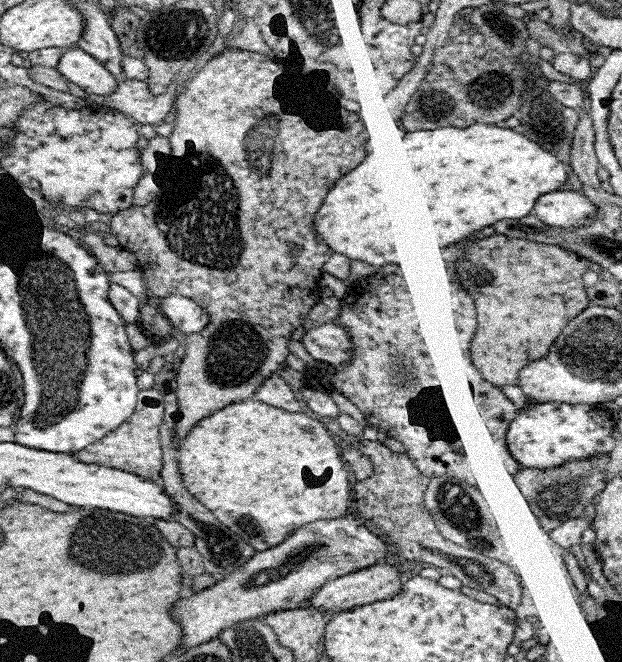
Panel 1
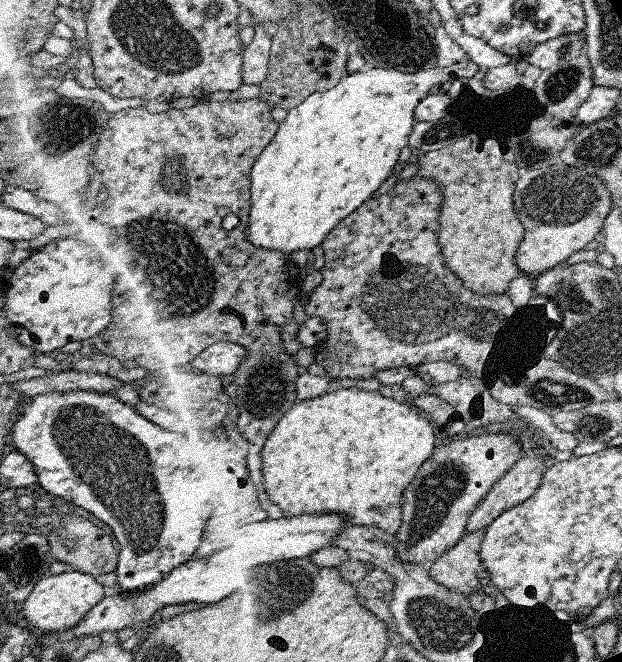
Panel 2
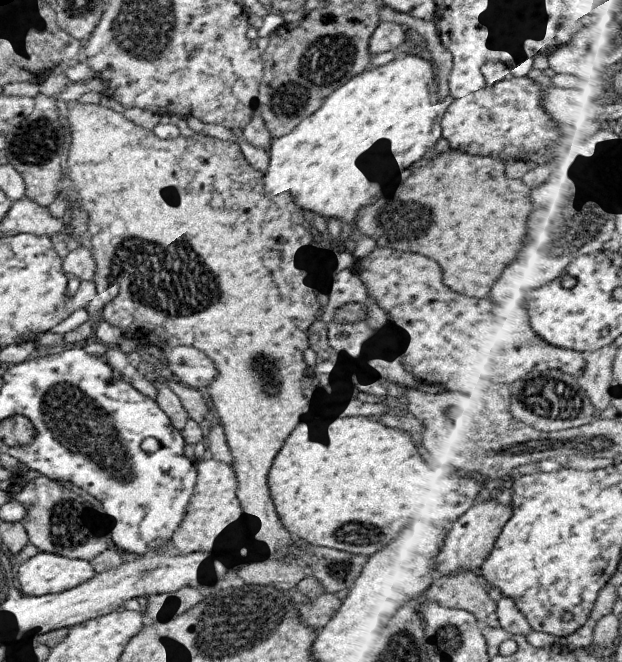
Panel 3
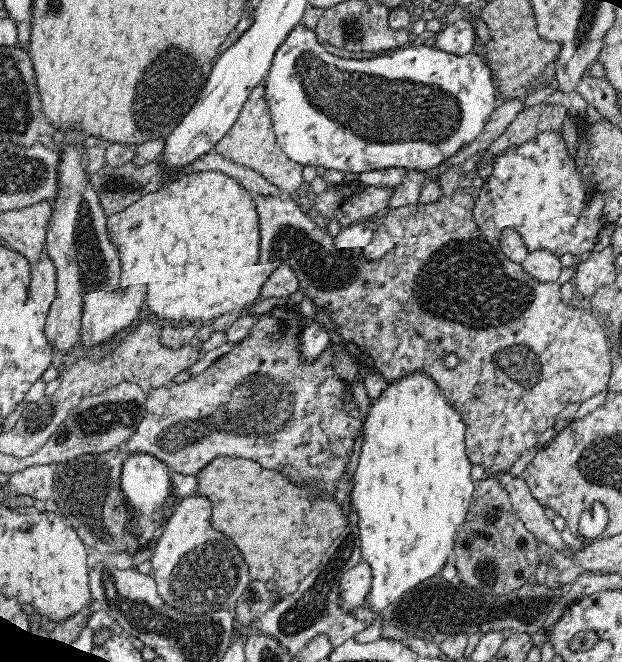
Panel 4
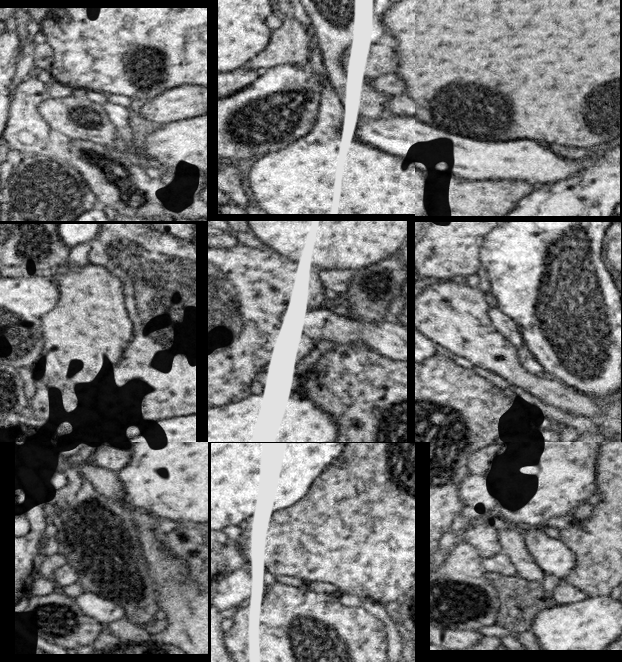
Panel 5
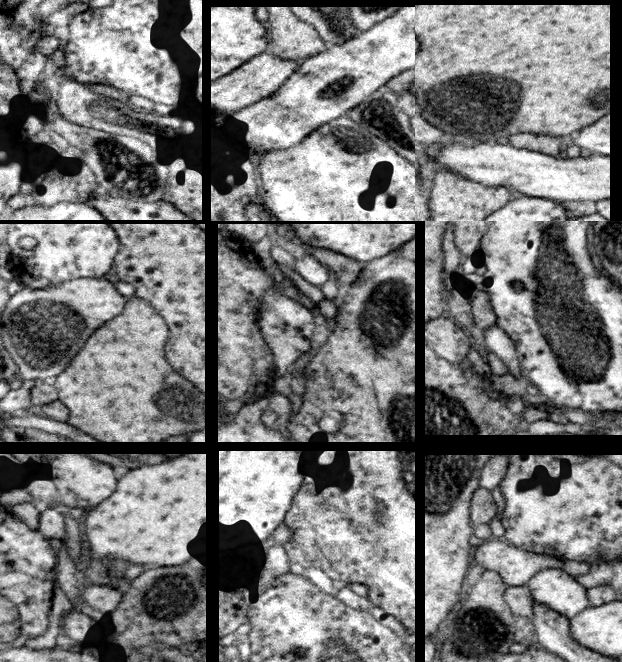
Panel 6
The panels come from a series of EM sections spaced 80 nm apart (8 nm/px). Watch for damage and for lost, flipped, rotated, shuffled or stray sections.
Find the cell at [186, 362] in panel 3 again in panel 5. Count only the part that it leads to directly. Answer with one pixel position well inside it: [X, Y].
[393, 341]

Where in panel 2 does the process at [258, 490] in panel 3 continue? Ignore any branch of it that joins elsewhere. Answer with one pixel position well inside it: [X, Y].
[171, 176]

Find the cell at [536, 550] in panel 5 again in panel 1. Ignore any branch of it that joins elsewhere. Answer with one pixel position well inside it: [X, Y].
[83, 69]

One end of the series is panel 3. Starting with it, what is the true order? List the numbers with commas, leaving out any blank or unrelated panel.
3, 6, 1, 4, 2, 5

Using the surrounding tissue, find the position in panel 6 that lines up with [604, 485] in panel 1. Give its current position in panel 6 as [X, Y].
[16, 197]

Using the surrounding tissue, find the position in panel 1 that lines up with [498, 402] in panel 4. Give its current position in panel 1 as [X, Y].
[305, 148]

